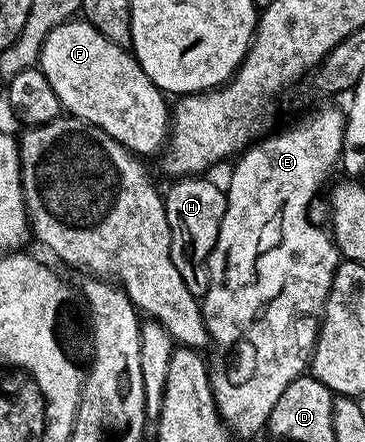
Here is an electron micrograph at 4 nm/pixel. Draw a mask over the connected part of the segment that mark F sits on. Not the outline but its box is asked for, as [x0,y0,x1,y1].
[38,20,172,155]

